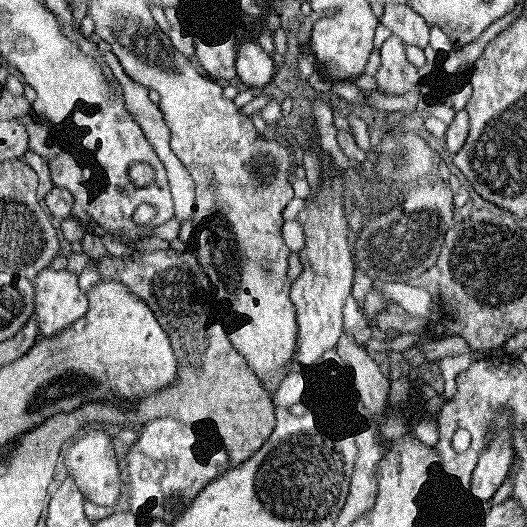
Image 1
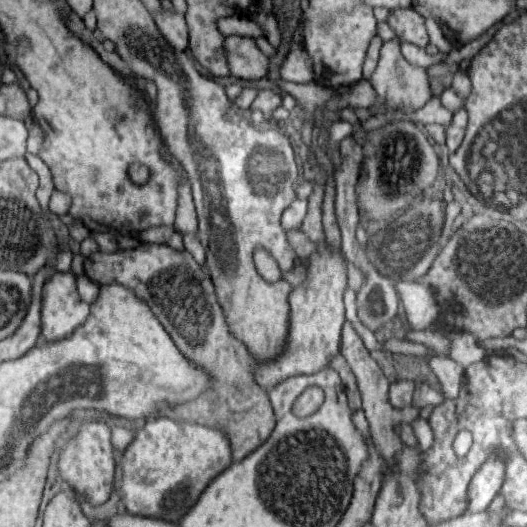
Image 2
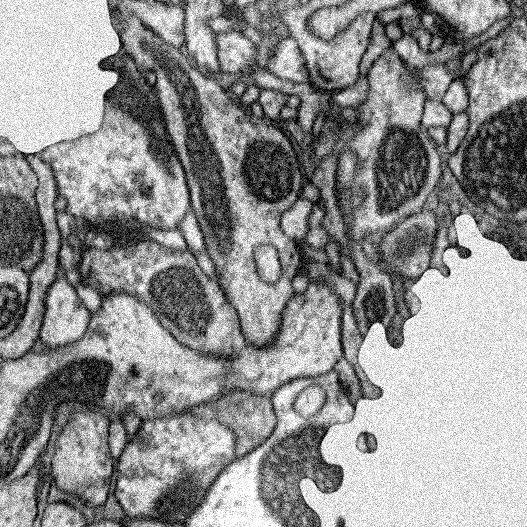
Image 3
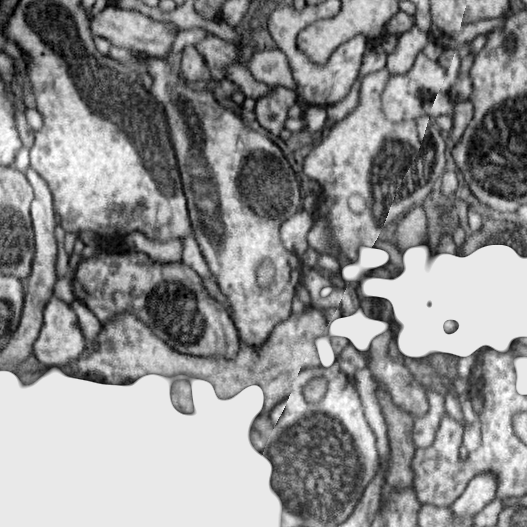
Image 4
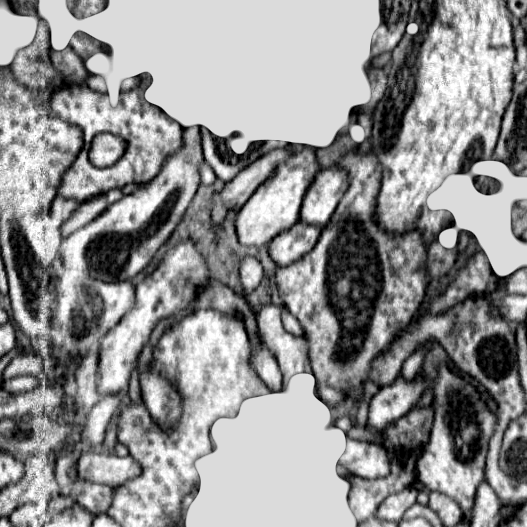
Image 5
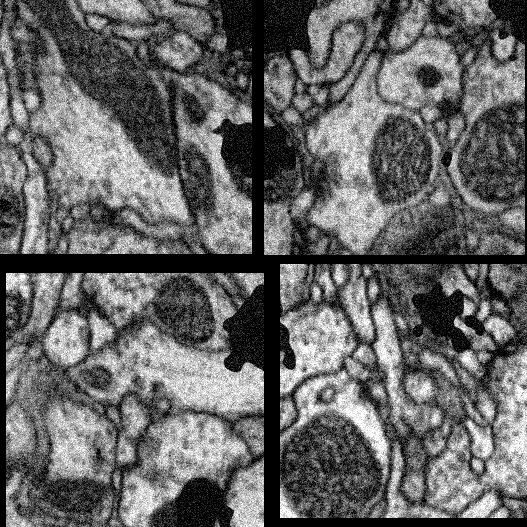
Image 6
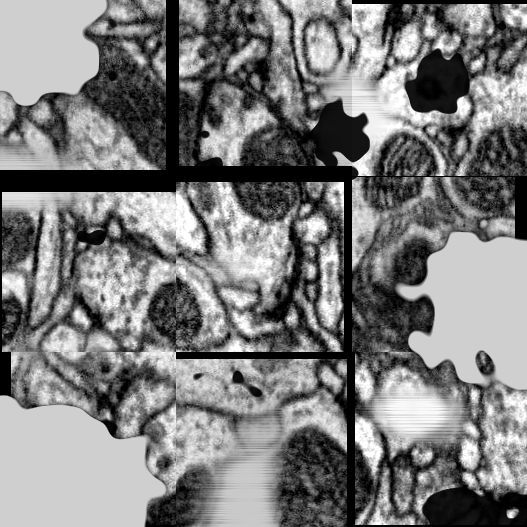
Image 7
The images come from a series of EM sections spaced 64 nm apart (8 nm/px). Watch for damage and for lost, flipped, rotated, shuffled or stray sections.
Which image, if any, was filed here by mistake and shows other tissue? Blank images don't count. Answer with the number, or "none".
5

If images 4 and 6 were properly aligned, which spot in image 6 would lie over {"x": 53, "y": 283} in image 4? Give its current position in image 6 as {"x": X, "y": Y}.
{"x": 62, "y": 280}

